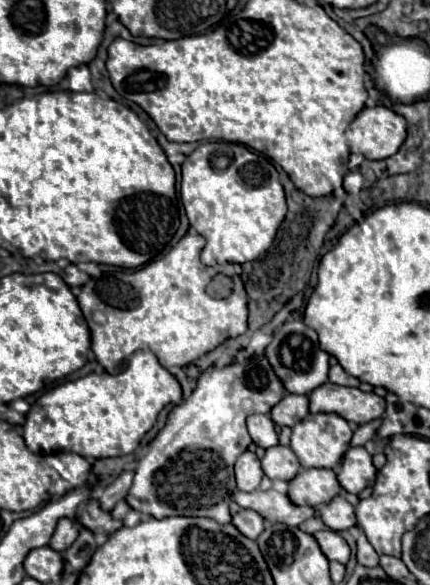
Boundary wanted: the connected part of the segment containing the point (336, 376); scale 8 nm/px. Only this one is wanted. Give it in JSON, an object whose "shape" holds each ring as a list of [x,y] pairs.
{"shape":[[[333,365],[329,369],[329,381],[337,383],[337,385],[345,385],[345,387],[359,387],[359,383],[361,383],[357,377],[347,375],[341,365]]]}

